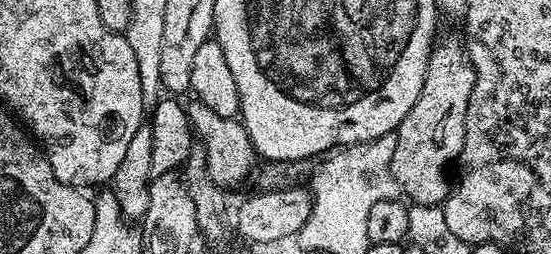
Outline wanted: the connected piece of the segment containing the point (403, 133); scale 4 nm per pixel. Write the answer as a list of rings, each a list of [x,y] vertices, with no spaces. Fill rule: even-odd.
[[[446,36],[443,40],[441,37],[430,49],[424,86],[420,86],[420,98],[416,98],[412,110],[404,114],[394,132],[396,150],[392,155],[391,174],[399,184],[401,195],[411,205],[442,206],[449,198],[452,180],[446,177],[446,171],[450,163],[452,168],[462,154],[468,102],[472,98],[474,82],[474,67],[466,53],[463,37]]]

